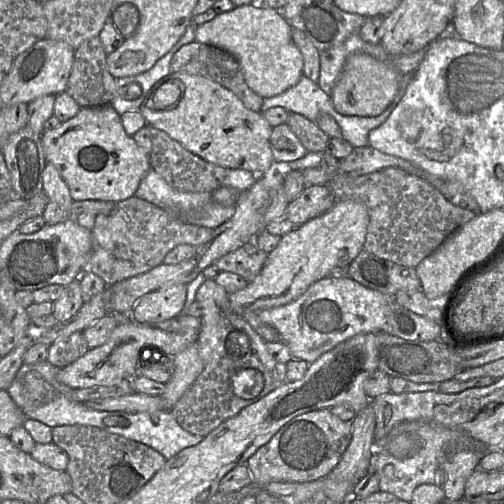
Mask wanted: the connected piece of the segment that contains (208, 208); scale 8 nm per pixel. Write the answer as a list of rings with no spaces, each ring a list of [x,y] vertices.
[[[153,169],[141,180],[135,196],[172,214],[189,212],[188,223],[211,229],[227,222],[236,211],[236,205],[223,207],[214,203],[211,192],[191,193],[173,189]]]

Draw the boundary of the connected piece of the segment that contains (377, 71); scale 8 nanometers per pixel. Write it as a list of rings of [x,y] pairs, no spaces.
[[[367,53],[352,54],[330,92],[333,107],[344,116],[379,116],[395,99],[400,89],[400,76],[389,63],[379,61]]]

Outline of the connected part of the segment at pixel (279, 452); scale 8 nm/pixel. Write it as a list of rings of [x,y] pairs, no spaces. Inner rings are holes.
[[[320,409],[299,415],[282,426],[273,437],[246,461],[253,482],[265,486],[271,482],[306,483],[325,478],[338,464],[352,435],[352,422],[336,417],[330,409]]]

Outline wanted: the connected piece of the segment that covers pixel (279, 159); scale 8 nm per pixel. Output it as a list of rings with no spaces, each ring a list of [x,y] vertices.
[[[286,123],[272,128],[270,144],[274,164],[286,164],[301,159],[308,153]]]

